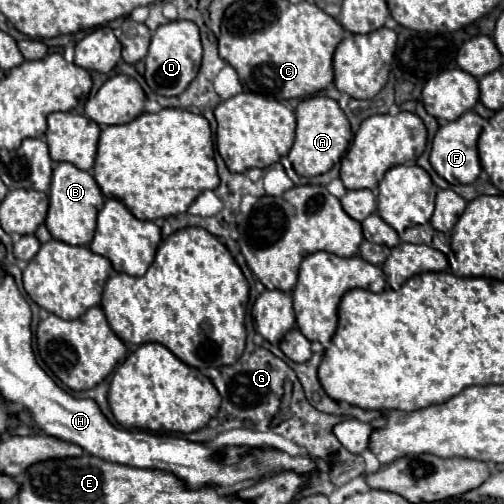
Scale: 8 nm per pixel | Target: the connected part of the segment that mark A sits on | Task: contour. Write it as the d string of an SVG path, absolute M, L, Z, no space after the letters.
M329 96L303 98L295 108L295 116L297 116L297 134L295 134L293 148L289 150L287 156L299 176L307 176L307 178L319 176L327 172L333 164L337 164L345 154L351 140L349 120L341 110L341 106L337 104L337 100Z

